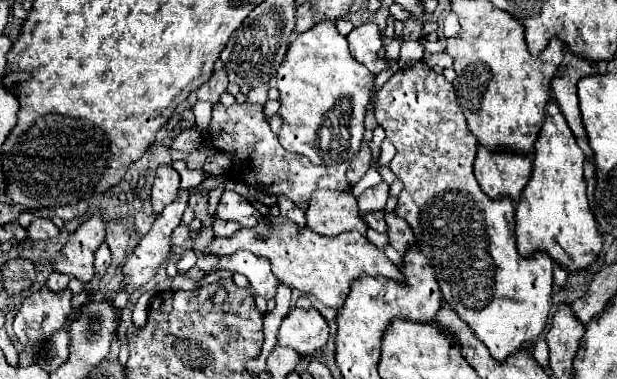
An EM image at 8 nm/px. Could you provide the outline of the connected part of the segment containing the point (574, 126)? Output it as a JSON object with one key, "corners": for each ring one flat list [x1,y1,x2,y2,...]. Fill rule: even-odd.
{"corners":[[566,50,562,64,558,66,558,74,552,80,552,92,554,92,554,100,560,106,572,134,576,136,578,146,586,152,586,158,592,160,592,150,588,146,588,138,584,132,584,124,582,124,582,116,580,116,580,108,578,108,578,96,576,96,576,84,580,78,584,76,592,76,596,74,596,64,588,62,584,58,576,58,576,54,570,54]]}

